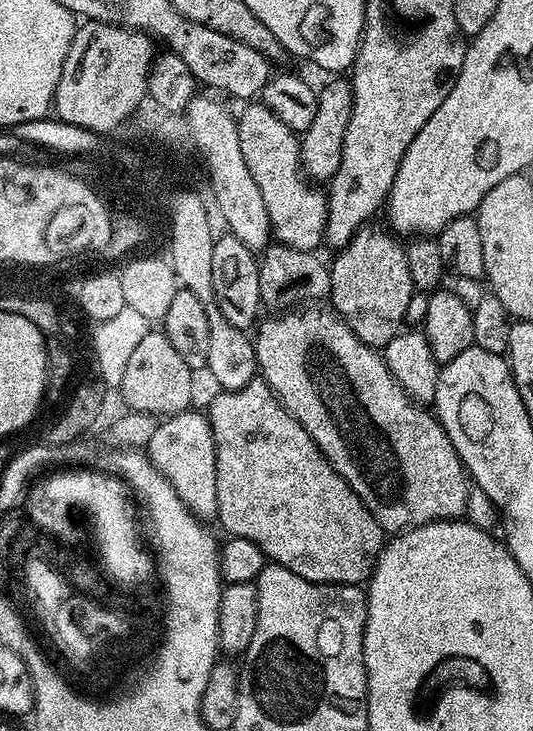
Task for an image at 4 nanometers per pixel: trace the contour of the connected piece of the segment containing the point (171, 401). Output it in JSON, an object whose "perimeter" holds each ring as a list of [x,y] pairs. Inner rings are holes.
{"perimeter":[[[149,330],[126,365],[126,374],[122,374],[118,395],[129,404],[127,407],[133,412],[150,414],[157,418],[173,416],[189,411],[191,404],[188,403],[192,400],[192,376],[193,368],[182,362],[170,338],[166,338],[162,330]]]}

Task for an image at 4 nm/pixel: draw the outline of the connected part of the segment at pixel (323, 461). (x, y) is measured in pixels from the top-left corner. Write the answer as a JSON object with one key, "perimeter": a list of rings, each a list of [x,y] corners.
{"perimeter":[[[262,378],[252,379],[239,391],[220,390],[216,394],[217,396],[209,402],[208,408],[206,407],[206,415],[212,427],[214,446],[216,447],[216,469],[218,470],[218,510],[216,515],[218,524],[228,531],[227,535],[246,538],[250,542],[254,542],[254,546],[258,546],[258,550],[262,550],[271,563],[281,564],[286,570],[294,570],[294,574],[298,574],[298,578],[306,578],[315,584],[360,586],[371,580],[372,571],[376,569],[376,559],[380,557],[380,552],[386,543],[386,533],[383,528],[378,526],[374,514],[370,514],[370,510],[364,505],[359,494],[348,485],[347,479],[343,475],[340,477],[341,473],[333,468],[332,463],[320,452],[320,445],[312,439],[311,431],[303,428],[298,422],[298,418],[294,418],[288,413],[288,409],[282,406],[280,399],[272,393],[270,386]]]}

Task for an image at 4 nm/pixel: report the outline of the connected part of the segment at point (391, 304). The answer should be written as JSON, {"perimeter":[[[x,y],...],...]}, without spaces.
{"perimeter":[[[369,222],[359,228],[350,238],[350,242],[335,253],[336,261],[331,261],[332,294],[331,307],[354,330],[354,334],[370,347],[382,350],[405,327],[404,319],[408,316],[408,307],[412,304],[414,289],[410,282],[410,266],[405,245],[395,235],[389,234],[383,227],[375,228],[375,223]]]}

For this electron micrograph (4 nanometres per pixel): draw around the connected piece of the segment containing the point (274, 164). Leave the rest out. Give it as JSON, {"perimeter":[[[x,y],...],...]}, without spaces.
{"perimeter":[[[252,102],[245,108],[248,109],[242,114],[239,113],[236,122],[238,142],[242,146],[242,158],[246,158],[250,175],[254,177],[254,182],[258,182],[258,190],[262,190],[262,202],[266,202],[266,214],[270,214],[273,237],[291,248],[316,252],[324,244],[324,231],[328,225],[328,197],[321,189],[319,192],[316,189],[319,187],[310,182],[304,174],[300,163],[300,140],[297,133],[292,132],[290,126],[279,120],[263,102]]]}

